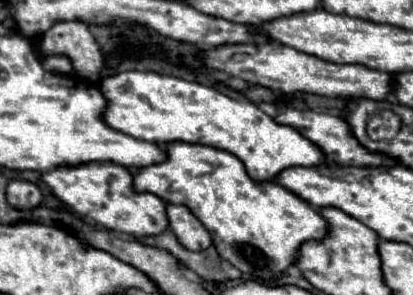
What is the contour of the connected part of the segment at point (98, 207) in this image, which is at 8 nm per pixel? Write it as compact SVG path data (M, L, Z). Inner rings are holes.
M90 163L84 167L76 167L76 169L58 167L54 171L44 173L42 179L44 183L52 187L54 195L62 203L66 203L74 213L94 219L94 223L106 229L120 231L120 233L134 235L134 237L160 235L168 229L164 201L148 191L136 193L132 173L126 167L120 167L114 163Z

